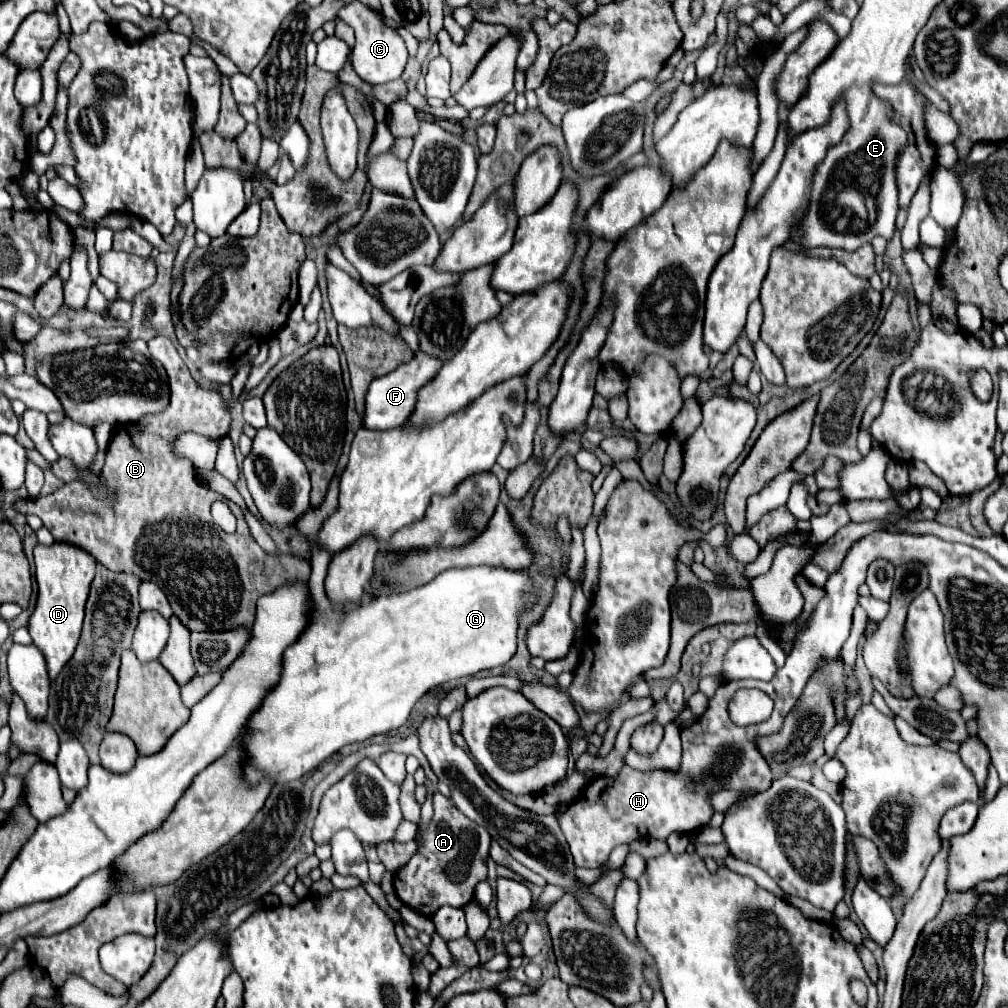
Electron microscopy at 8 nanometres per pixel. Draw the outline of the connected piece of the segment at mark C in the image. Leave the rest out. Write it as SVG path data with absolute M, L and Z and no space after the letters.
M352 1L340 9L338 17L342 21L346 21L350 27L354 27L356 45L352 49L352 65L354 65L354 71L358 73L360 79L364 79L366 83L380 85L380 83L394 81L402 75L404 65L408 61L408 51L406 51L404 39L398 35L396 29L392 29L384 23L380 13L372 11L370 7L362 5L360 1Z

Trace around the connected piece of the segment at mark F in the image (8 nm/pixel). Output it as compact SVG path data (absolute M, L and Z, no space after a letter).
M418 351L412 361L402 363L392 373L374 379L370 383L370 389L368 389L368 395L366 395L364 427L380 431L380 429L392 429L392 427L404 425L408 421L408 417L414 413L414 409L416 409L418 389L424 387L428 381L432 381L432 375L436 375L440 371L442 363L444 363L442 359L436 359L434 355Z

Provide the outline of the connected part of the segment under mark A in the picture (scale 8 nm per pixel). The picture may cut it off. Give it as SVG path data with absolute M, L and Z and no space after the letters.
M434 791L434 815L428 823L418 823L418 835L420 835L420 849L418 853L402 867L394 873L394 891L396 891L396 897L408 905L410 909L414 909L416 913L424 915L424 917L432 917L434 911L438 911L438 907L444 907L444 905L450 905L450 907L464 907L468 905L474 897L474 889L480 881L486 879L486 859L488 859L488 851L490 851L490 833L472 823L466 815L462 815L454 803L450 799L446 799L440 791Z

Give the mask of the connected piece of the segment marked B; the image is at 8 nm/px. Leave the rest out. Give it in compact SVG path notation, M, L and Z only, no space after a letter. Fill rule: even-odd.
M166 337L152 339L148 343L148 349L154 359L162 361L168 373L170 403L166 411L160 411L156 415L146 415L136 423L124 423L120 431L114 433L104 463L104 483L110 491L114 491L114 499L104 503L104 499L92 495L88 485L74 481L54 491L52 495L40 497L38 501L18 501L16 509L24 515L26 513L38 515L56 541L72 543L84 549L106 569L116 573L134 573L142 581L154 581L162 591L166 589L166 597L172 605L174 615L190 631L226 631L228 627L236 627L240 623L252 627L252 619L256 613L256 599L280 587L284 581L294 581L294 579L306 581L310 577L310 567L308 563L284 553L280 555L264 553L254 541L254 537L250 535L250 529L244 521L240 507L230 499L222 497L220 493L200 485L192 461L174 455L172 443L182 433L192 431L208 439L226 437L232 421L230 407L218 391L204 389L194 381L194 377L190 375L188 367L180 359L170 339ZM214 501L224 501L230 507L230 511L238 517L238 531L234 535L224 533L212 521L210 505Z

